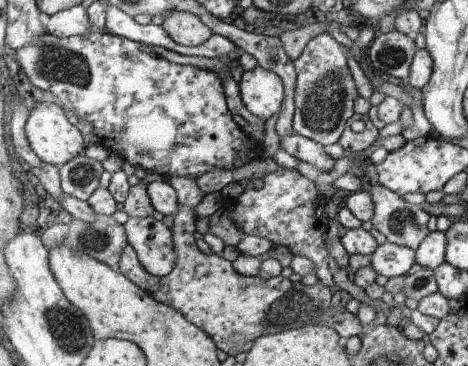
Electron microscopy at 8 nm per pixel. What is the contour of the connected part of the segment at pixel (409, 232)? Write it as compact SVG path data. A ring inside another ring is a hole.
M399 120L392 124L388 124L383 129L379 130L379 138L376 140L374 145L367 150L366 154L360 158L356 165L352 167L351 172L362 180L362 190L367 191L371 195L375 209L373 218L371 219L373 227L386 237L386 241L388 243L393 243L397 246L404 246L415 252L418 249L418 246L420 246L421 241L430 233L427 224L431 216L422 210L420 205L409 204L400 198L398 194L391 192L388 188L382 187L377 182L375 166L370 162L369 158L370 154L372 154L375 149L382 146L381 142L384 138L388 138L388 136L398 136L403 134L403 132L402 123ZM364 161L370 163L370 166L368 166L366 170L366 174L362 174L358 169L363 165Z

